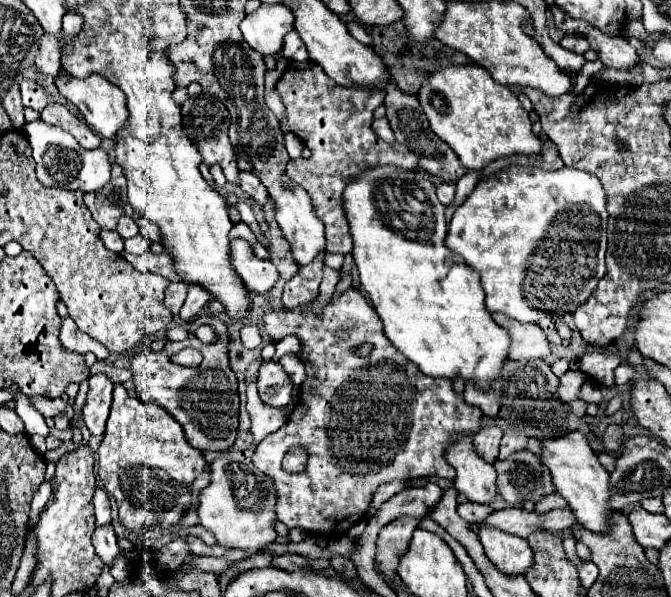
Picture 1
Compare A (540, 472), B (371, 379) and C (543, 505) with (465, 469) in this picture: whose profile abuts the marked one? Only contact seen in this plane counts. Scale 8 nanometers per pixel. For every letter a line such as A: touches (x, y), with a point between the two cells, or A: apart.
A: touches (496, 477)
B: touches (448, 460)
C: apart

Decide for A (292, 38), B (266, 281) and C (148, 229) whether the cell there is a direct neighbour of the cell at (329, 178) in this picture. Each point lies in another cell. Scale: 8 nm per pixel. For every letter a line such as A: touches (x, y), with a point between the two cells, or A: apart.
A: touches (299, 61)
B: apart
C: apart

